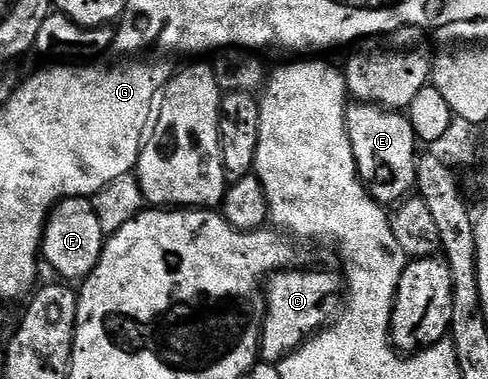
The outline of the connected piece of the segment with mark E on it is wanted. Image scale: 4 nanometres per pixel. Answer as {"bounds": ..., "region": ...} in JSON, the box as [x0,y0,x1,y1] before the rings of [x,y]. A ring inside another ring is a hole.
{"bounds":[346,102,420,205],"region":[[[355,102],[346,109],[346,132],[352,141],[358,176],[377,203],[397,205],[415,190],[420,140],[414,136],[410,120],[405,114],[387,111],[385,107],[376,107],[373,103]]]}

